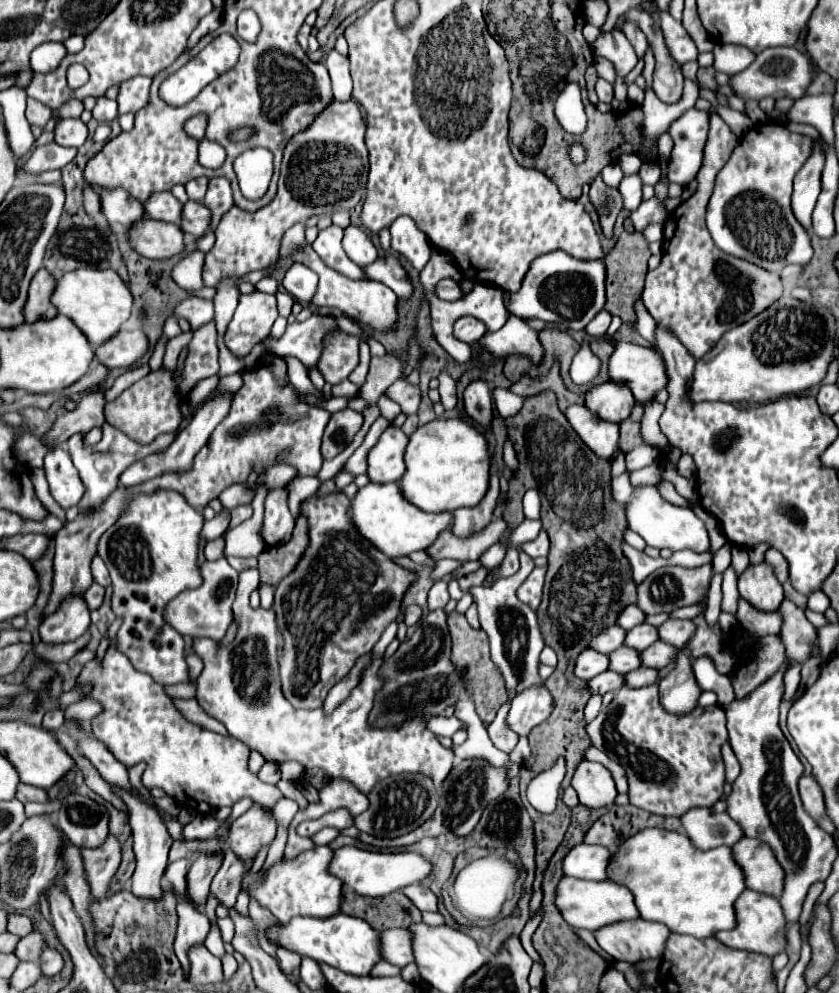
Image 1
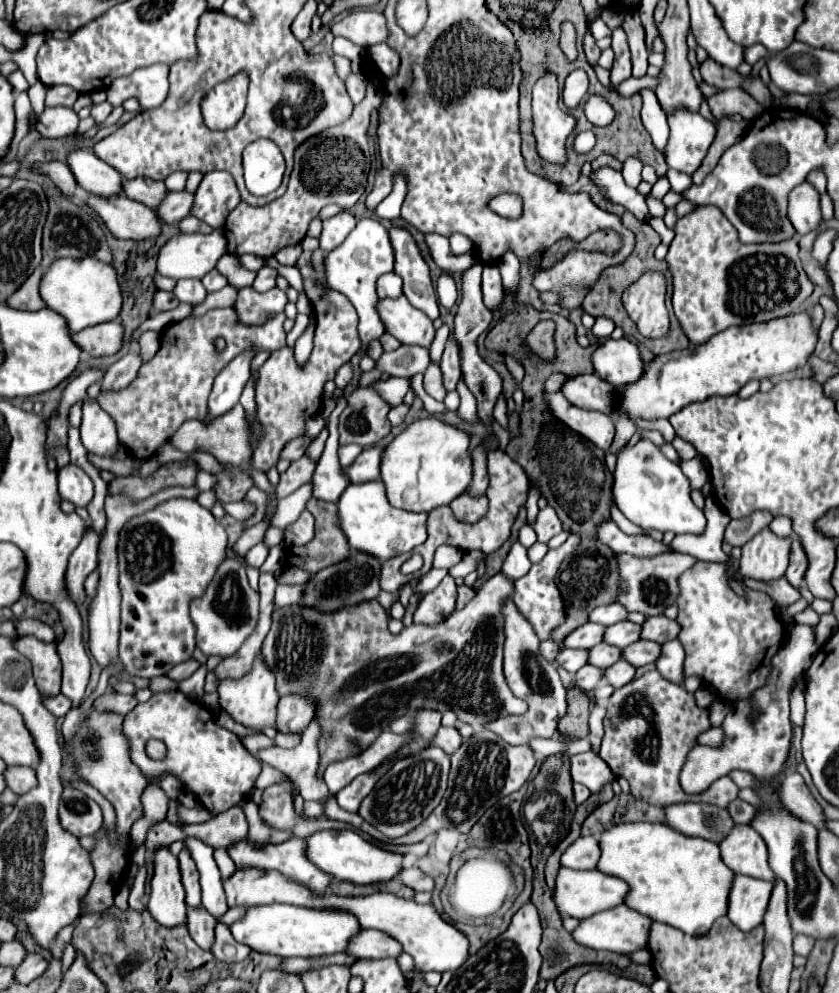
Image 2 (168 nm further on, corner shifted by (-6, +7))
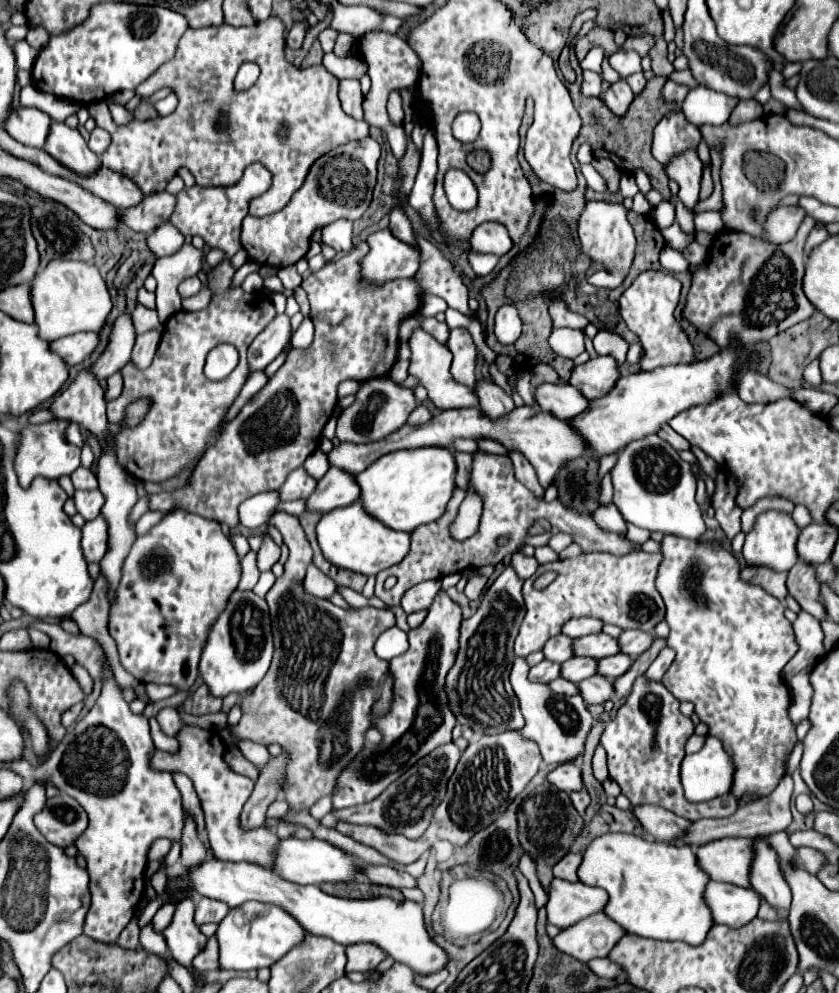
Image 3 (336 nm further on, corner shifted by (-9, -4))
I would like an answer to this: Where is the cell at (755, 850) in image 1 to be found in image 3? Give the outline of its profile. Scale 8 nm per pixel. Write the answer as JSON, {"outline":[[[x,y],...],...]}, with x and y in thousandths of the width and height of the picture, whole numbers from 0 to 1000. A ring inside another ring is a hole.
{"outline":[[[859,844],[836,850],[828,860],[833,872],[855,888],[893,894],[897,870],[897,844]]]}

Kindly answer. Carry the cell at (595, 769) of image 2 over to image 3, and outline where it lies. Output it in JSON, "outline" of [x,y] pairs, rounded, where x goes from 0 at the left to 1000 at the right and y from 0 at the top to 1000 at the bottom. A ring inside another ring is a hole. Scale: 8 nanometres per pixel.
{"outline":[[[683,767],[681,769],[669,769],[664,771],[654,781],[652,785],[657,790],[662,790],[666,796],[673,796],[673,798],[690,798],[695,796],[695,785],[692,785],[692,773],[685,771]]]}

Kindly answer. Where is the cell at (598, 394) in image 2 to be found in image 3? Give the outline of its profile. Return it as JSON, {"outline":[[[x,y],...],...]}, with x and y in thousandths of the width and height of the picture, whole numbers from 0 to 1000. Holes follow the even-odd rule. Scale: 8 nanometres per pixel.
{"outline":[[[645,387],[638,393],[638,401],[645,409],[645,413],[662,417],[669,423],[681,423],[697,415],[700,401],[688,393],[681,391],[681,387]]]}

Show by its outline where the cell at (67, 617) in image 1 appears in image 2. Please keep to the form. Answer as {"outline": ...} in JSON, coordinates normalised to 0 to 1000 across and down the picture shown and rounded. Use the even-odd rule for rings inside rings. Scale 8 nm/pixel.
{"outline":[[[105,531],[105,535],[100,537],[95,549],[83,559],[79,589],[81,589],[81,595],[83,595],[83,599],[91,607],[98,607],[103,603],[100,581],[107,575],[114,573],[114,553],[117,553],[117,549],[119,549],[117,537],[110,531]]]}

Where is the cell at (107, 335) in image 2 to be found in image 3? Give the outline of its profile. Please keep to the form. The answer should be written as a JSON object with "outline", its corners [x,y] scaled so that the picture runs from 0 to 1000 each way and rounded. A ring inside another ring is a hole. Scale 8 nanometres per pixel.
{"outline":[[[94,334],[61,344],[61,352],[68,354],[82,369],[101,365],[116,348],[118,348],[116,334]]]}

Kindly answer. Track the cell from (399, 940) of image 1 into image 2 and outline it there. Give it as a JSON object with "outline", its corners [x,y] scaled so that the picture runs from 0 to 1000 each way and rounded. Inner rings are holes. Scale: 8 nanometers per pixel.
{"outline":[[[436,936],[415,948],[412,960],[422,966],[460,966],[477,962],[479,956],[460,940],[453,940],[451,936]]]}

